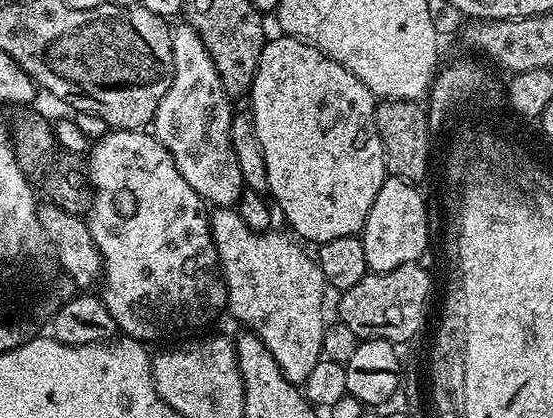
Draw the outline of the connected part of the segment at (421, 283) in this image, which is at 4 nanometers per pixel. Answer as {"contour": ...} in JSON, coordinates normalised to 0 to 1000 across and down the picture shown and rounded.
{"contour":[[[738,627],[707,651],[660,656],[649,679],[615,696],[608,758],[642,794],[647,813],[676,804],[720,813],[731,799],[740,809],[750,806],[769,770],[769,730],[776,722],[776,691],[783,684],[765,639],[752,627]]]}

